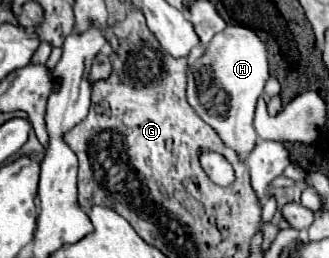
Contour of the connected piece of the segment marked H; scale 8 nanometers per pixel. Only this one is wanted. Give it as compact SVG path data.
M235 21L217 33L203 49L203 53L191 59L187 65L187 103L209 127L217 131L223 145L233 149L241 161L247 161L257 145L253 117L257 99L263 95L267 79L269 61L265 43L253 29Z

